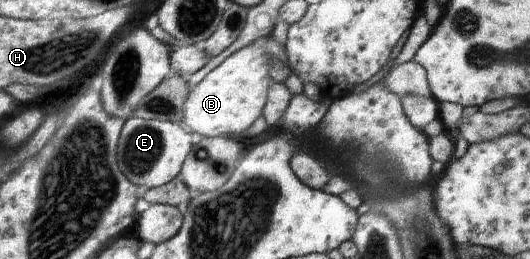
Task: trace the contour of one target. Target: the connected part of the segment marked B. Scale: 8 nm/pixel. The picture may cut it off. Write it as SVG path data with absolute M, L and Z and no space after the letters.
M271 35L231 54L190 89L190 94L183 104L182 125L191 133L198 132L204 137L242 134L263 115L272 81L269 74L270 62L280 60L286 63L286 53L285 46L280 46Z

